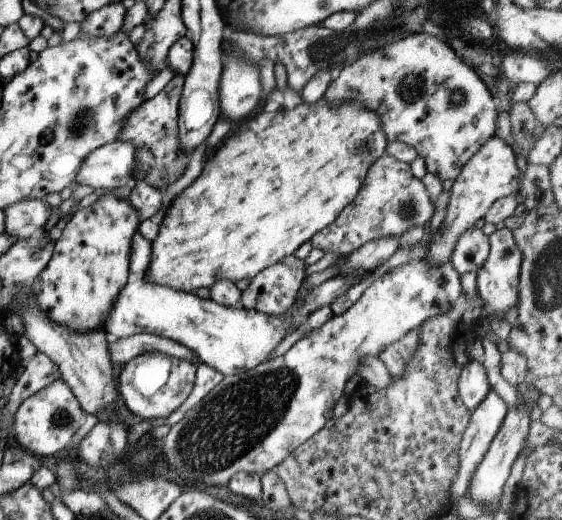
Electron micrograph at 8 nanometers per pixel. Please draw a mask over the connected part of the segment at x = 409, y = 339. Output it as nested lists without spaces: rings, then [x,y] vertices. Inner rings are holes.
[[[415,328],[408,331],[408,333],[406,333],[402,339],[398,339],[396,343],[386,345],[386,347],[378,353],[377,358],[386,366],[390,377],[394,381],[400,379],[400,375],[402,375],[404,369],[406,369],[406,365],[410,363],[412,355],[414,355],[414,351],[416,351],[416,347],[418,347],[418,341],[420,341],[420,333],[419,329]]]

